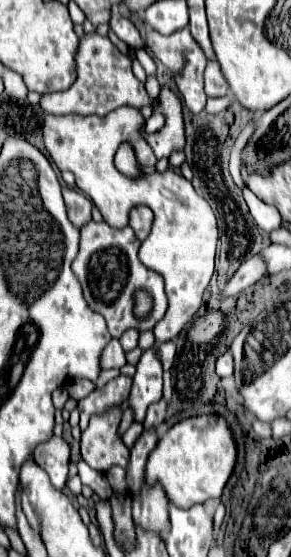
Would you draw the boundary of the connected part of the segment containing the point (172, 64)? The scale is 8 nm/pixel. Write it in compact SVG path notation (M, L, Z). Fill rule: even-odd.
M181 29L169 37L165 35L157 35L155 31L147 33L147 45L149 49L153 51L153 57L159 59L169 71L175 73L175 81L177 81L177 87L179 87L179 93L185 101L185 105L193 111L193 113L201 113L205 109L205 91L203 91L203 71L205 71L205 65L207 65L207 59L201 51L201 47L195 43L195 39L191 37L189 29Z

